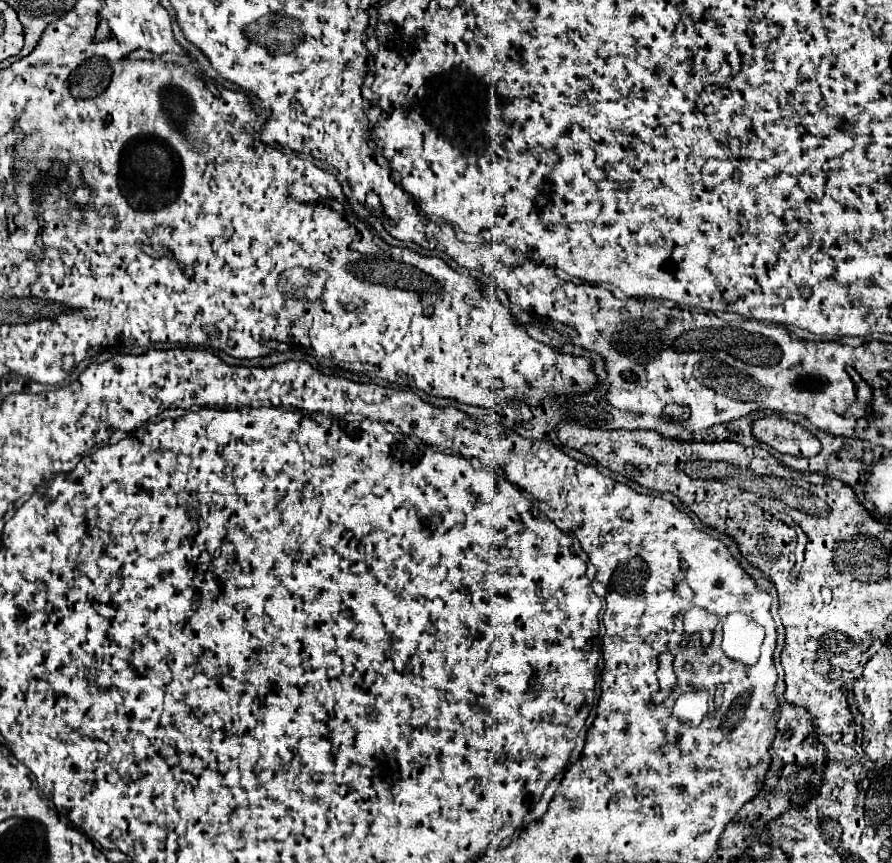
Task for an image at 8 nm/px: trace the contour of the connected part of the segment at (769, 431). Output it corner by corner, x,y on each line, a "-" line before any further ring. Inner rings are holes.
768,414
752,422
752,434
756,440
770,448
792,456
816,456
820,452
820,440
804,426
786,420
780,414

